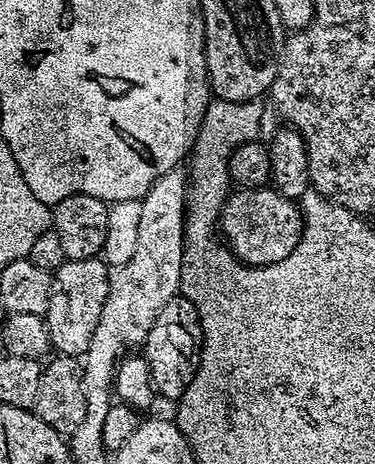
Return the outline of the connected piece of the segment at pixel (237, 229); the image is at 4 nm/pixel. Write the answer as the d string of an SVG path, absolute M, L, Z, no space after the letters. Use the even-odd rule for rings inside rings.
M236 188L229 193L224 207L220 210L218 230L228 249L247 266L269 266L278 260L286 260L286 256L290 256L290 252L298 248L298 240L302 240L304 231L304 211L293 199L282 196L274 188Z

